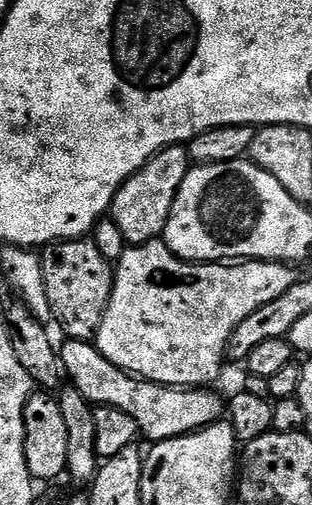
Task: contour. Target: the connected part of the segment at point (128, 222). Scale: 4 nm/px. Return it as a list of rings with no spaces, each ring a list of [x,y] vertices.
[[[182,145],[168,146],[166,150],[159,151],[154,158],[149,159],[133,177],[119,187],[115,199],[111,201],[109,218],[128,243],[154,242],[162,235],[171,214],[171,205],[175,203],[188,169],[188,151]]]

